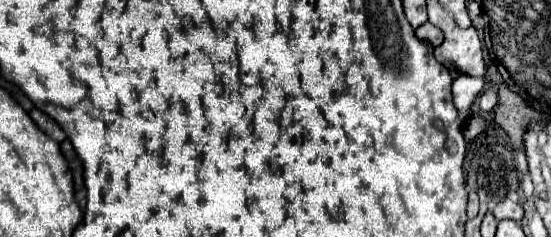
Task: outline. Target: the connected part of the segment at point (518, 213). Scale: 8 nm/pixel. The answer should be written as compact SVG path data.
M504 199L494 207L494 217L496 217L498 221L502 221L502 219L514 219L514 221L520 221L522 215L524 215L522 205L511 201L510 199Z

